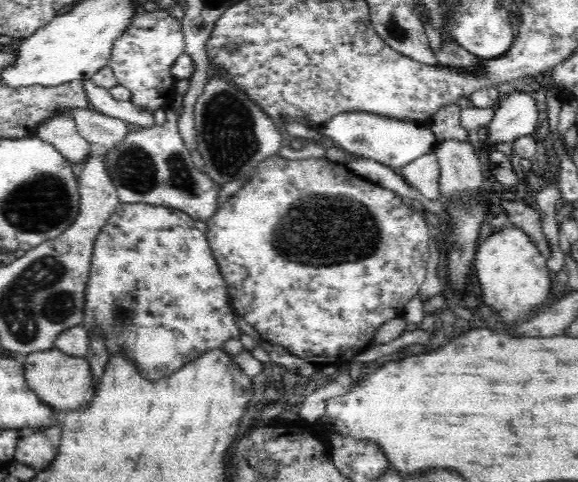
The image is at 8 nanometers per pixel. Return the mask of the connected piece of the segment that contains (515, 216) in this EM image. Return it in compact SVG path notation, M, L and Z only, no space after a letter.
M502 200L500 207L506 211L510 223L518 229L524 230L524 233L531 237L532 243L540 249L546 259L550 256L550 246L546 236L542 232L540 213L532 209L522 200Z

